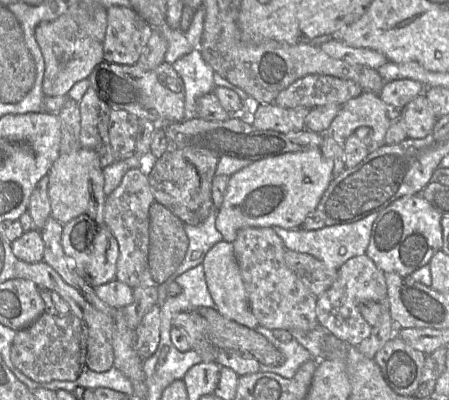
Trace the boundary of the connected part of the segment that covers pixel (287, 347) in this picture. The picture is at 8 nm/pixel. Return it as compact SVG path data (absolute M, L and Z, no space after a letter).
M262 326L252 328L262 334L273 344L285 357L285 361L280 366L268 366L261 364L260 372L270 372L278 374L283 378L292 378L297 370L307 361L314 359L312 354L303 347L295 338L289 342L280 342L274 337L273 331Z

